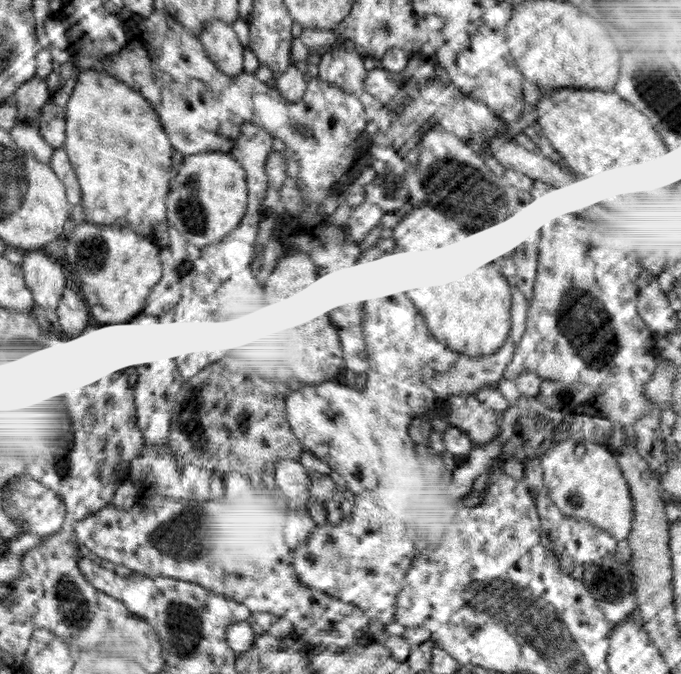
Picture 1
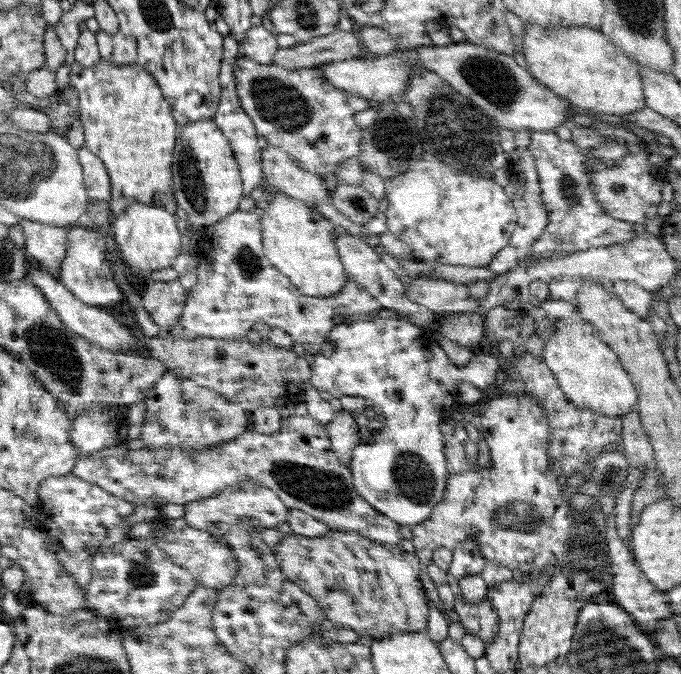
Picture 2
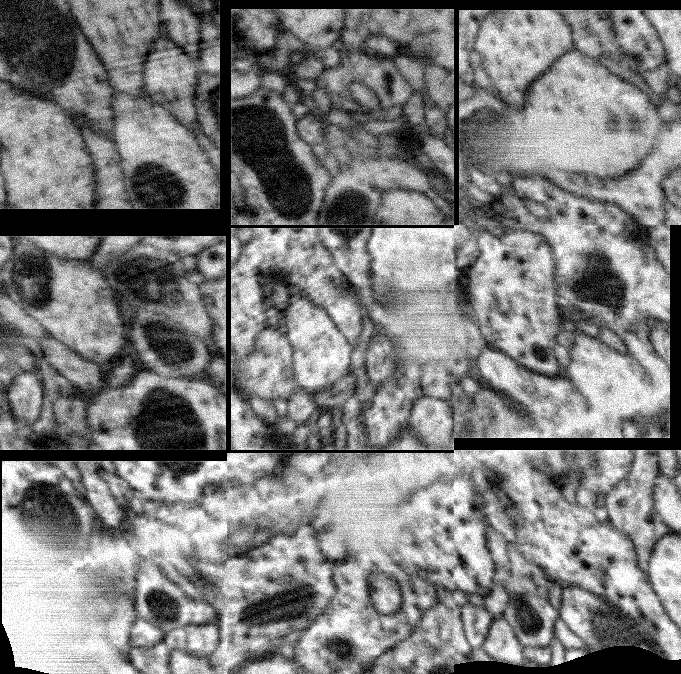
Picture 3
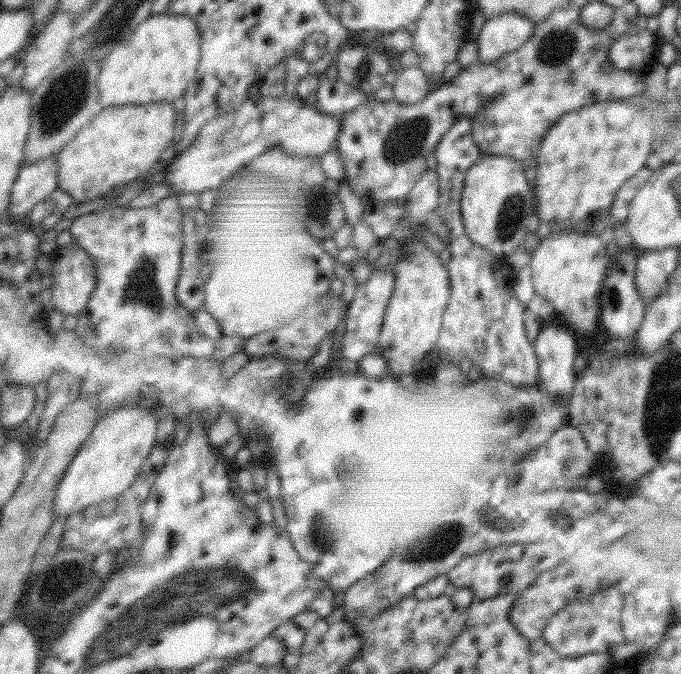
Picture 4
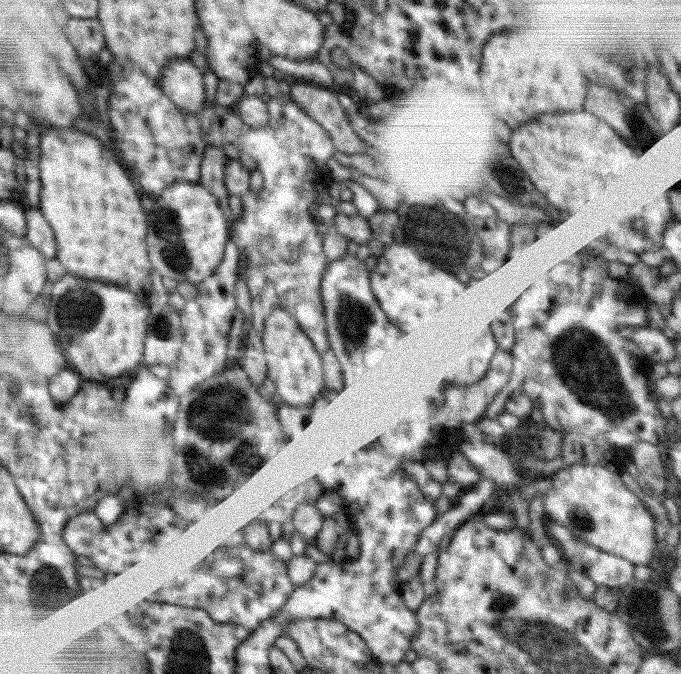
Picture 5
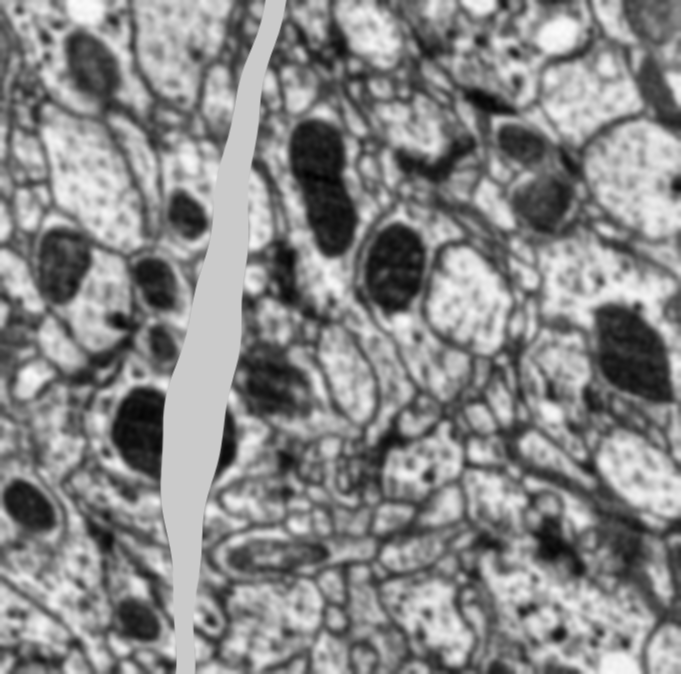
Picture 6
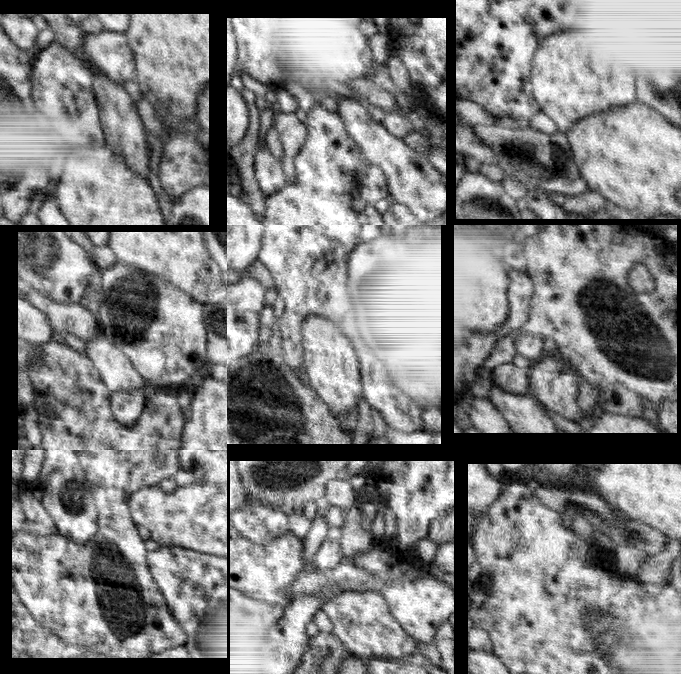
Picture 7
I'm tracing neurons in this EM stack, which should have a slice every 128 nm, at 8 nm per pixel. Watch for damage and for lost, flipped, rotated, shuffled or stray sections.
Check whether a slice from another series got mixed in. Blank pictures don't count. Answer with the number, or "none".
none

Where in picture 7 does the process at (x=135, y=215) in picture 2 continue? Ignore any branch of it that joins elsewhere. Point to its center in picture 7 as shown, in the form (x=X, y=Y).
(x=158, y=326)

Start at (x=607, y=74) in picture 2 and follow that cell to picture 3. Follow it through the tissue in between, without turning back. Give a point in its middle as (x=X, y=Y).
(x=580, y=117)

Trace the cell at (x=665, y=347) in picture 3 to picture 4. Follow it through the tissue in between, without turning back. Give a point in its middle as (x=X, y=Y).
(x=16, y=402)

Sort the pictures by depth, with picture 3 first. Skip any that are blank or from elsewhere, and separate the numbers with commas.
3, 6, 7, 5, 1, 4, 2

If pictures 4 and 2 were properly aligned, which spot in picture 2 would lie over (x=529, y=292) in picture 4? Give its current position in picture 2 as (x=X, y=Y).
(x=182, y=264)

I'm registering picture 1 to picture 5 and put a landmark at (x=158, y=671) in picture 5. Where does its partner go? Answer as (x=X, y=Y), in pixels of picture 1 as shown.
(x=150, y=645)

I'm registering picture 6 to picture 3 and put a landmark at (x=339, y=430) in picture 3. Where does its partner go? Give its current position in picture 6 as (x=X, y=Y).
(x=362, y=473)

